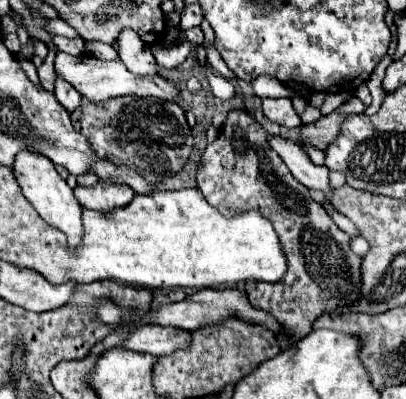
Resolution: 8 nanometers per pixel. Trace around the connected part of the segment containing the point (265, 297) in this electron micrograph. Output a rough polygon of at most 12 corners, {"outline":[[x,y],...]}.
{"outline":[[229,112],[197,184],[225,216],[261,208],[289,262],[245,284],[281,350],[357,300],[361,258],[267,132]]}

